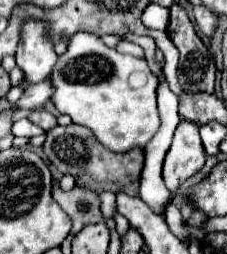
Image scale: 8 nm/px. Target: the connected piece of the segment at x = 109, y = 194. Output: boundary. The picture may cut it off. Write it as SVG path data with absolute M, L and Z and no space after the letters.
M101 191L101 209L107 217L111 217L115 209L115 193L113 191Z

